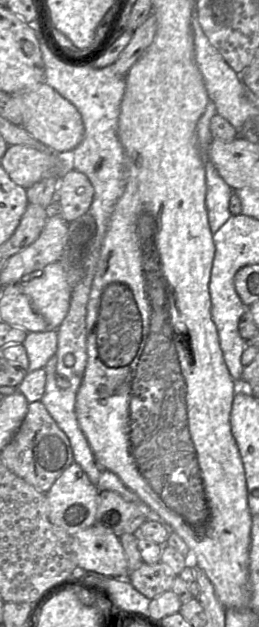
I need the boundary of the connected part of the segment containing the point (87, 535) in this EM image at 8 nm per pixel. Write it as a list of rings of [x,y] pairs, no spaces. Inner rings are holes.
[[[93,525],[77,532],[72,550],[80,569],[113,578],[130,574],[119,537],[109,530]]]

